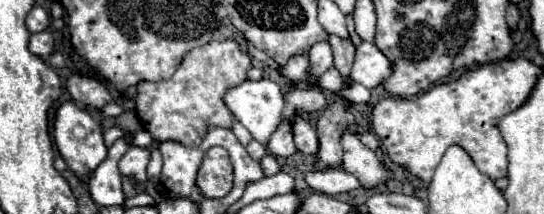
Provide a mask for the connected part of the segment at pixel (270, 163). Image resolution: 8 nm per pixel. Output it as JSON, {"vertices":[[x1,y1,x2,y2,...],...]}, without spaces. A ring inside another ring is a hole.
{"vertices":[[267,154,265,158,261,158,261,160,259,160,259,164,261,164,261,170,265,172,265,176,273,176,273,174,277,174,277,172,281,170,281,166,279,166,277,158,275,158,275,156,271,156,271,154]]}

